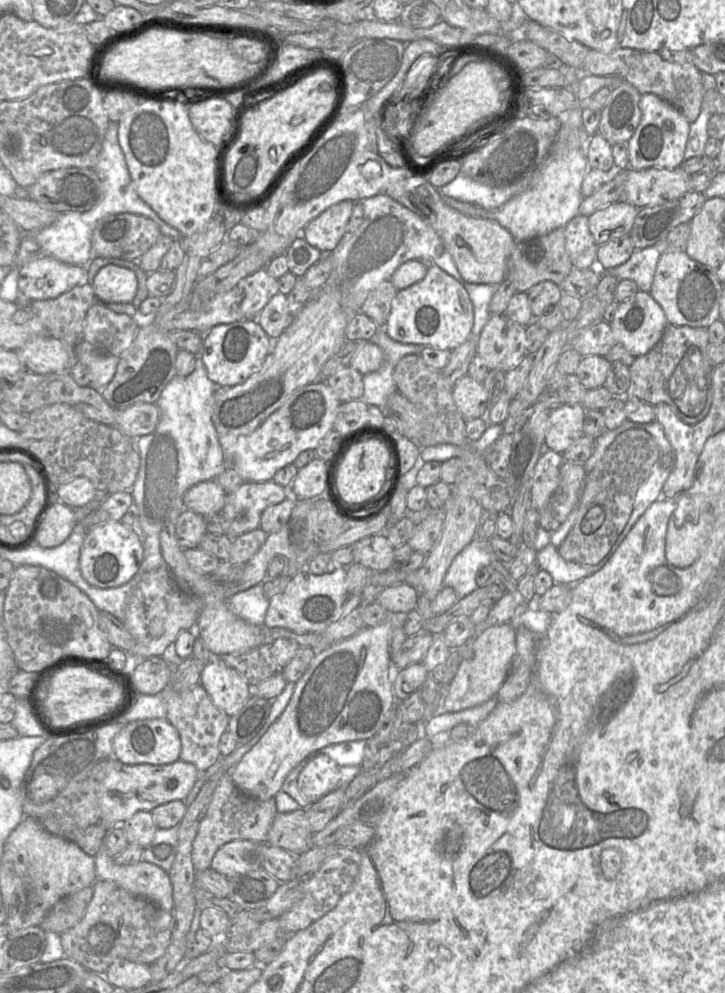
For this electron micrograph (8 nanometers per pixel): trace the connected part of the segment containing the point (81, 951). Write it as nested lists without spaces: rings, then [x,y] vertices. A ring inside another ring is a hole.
[[[97,880],[92,887],[93,897],[82,919],[60,934],[66,958],[99,975],[104,975],[118,959],[146,965],[158,960],[172,940],[171,911],[162,910],[149,900],[131,894],[111,881]]]

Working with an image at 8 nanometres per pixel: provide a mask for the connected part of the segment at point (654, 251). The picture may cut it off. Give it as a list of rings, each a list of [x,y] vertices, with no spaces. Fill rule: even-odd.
[[[658,246],[635,249],[625,263],[607,270],[604,275],[613,275],[618,280],[632,280],[637,284],[639,291],[649,293],[659,258]]]

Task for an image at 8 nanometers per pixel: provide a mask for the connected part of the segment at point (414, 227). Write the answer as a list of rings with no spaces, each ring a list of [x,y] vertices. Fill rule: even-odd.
[[[385,193],[361,201],[364,218],[354,233],[346,233],[333,250],[333,270],[325,285],[339,285],[342,291],[342,305],[349,316],[359,313],[371,291],[382,282],[390,280],[394,272],[409,260],[432,259],[467,290],[474,309],[474,323],[470,338],[477,344],[481,331],[491,317],[490,301],[498,285],[474,284],[460,275],[451,254],[446,249],[437,232],[413,211],[403,206]]]

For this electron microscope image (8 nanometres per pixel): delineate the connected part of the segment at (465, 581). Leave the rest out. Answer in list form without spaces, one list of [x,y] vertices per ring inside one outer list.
[[[476,536],[453,560],[445,575],[443,587],[452,588],[459,599],[466,597],[478,588],[477,571],[490,565],[494,559],[489,540]]]

